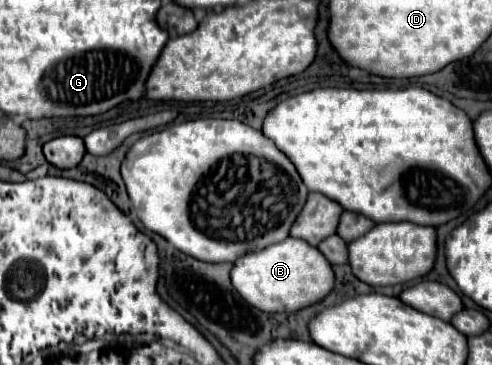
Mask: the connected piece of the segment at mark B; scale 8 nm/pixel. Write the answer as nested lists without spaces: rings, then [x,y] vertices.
[[[287,237],[261,251],[251,251],[239,257],[231,269],[231,283],[241,297],[253,307],[267,313],[293,313],[311,303],[321,301],[333,289],[333,271],[323,253],[307,245],[303,239]]]

